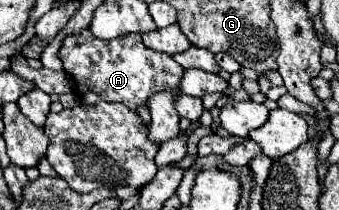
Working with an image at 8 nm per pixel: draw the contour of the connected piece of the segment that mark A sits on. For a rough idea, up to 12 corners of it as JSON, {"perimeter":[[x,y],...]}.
{"perimeter":[[142,34],[64,38],[82,102],[144,106],[184,68]]}

